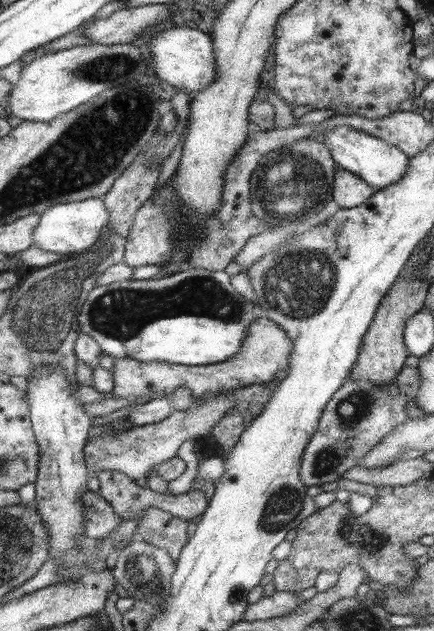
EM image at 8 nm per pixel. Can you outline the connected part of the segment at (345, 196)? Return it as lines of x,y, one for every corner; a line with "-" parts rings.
338,170
333,187
334,202
342,208
355,208
376,194
372,185
346,170

